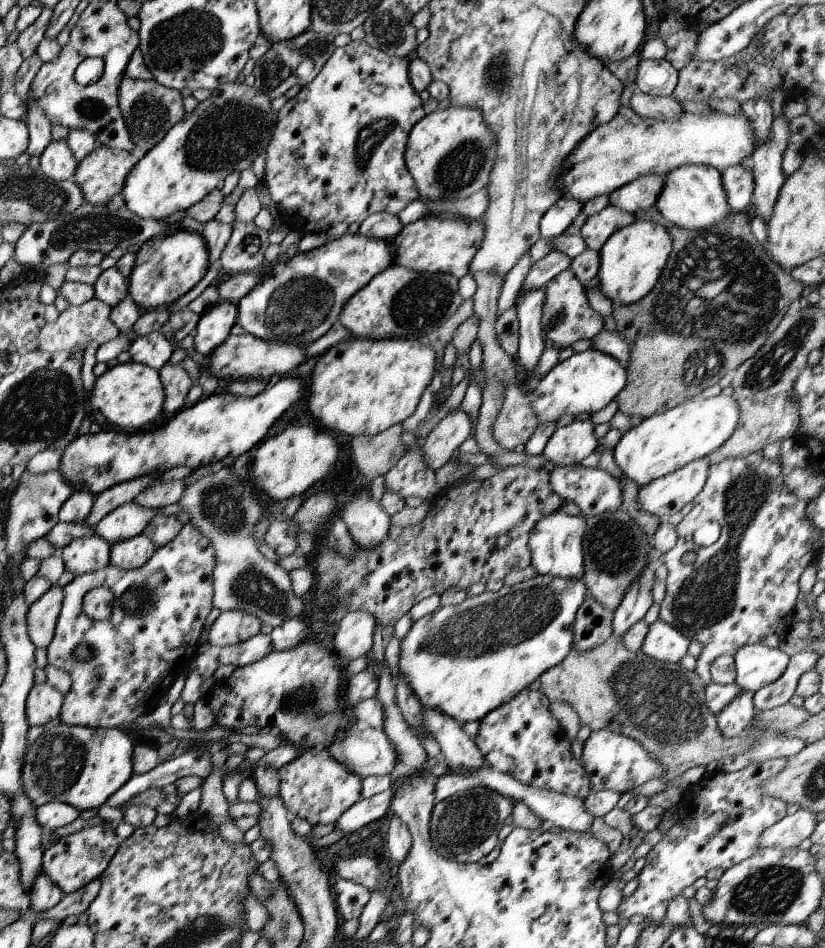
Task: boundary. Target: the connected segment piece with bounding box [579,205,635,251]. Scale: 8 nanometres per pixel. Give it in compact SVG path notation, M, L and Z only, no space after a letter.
M606 205L597 214L585 219L579 235L587 248L598 251L615 230L619 230L633 221L635 218L632 214L623 212L615 206Z

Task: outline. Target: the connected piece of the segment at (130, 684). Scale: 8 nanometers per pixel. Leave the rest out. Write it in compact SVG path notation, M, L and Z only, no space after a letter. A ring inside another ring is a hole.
M185 523L182 525L181 530L175 535L175 538L171 542L167 542L165 546L155 549L155 552L151 555L151 558L147 560L143 566L136 569L123 570L115 566L107 565L101 568L101 570L94 570L74 578L62 588L63 598L62 604L57 617L53 638L49 642L49 646L46 648L46 664L59 666L61 669L67 671L69 678L71 679L71 686L69 686L69 692L63 697L63 702L60 708L59 719L64 722L65 725L79 725L88 726L91 728L118 728L124 732L127 732L127 728L133 723L133 721L145 714L148 711L153 710L158 706L163 698L166 696L169 686L179 678L179 676L186 675L189 670L189 664L191 660L196 657L197 654L197 638L202 630L205 616L212 608L212 570L215 566L215 552L213 552L213 546L209 544L209 540L205 536L201 536L201 532L197 528L193 528L193 524ZM92 588L107 588L111 594L113 594L113 600L111 602L111 612L109 612L109 618L107 620L91 620L83 614L81 610L81 602L83 602L83 596L89 592ZM79 644L87 644L91 646L91 658L89 660L77 660L73 656L73 648L79 646Z

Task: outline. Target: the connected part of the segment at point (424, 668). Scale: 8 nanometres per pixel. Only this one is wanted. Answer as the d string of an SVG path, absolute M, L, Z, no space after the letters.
M536 575L514 585L503 584L497 591L480 592L455 605L439 606L433 614L415 620L401 639L397 677L403 676L421 708L435 708L461 724L477 722L567 656L574 644L571 628L575 612L585 592L585 585L578 579Z

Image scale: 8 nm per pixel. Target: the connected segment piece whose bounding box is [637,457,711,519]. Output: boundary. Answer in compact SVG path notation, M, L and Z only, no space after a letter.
M711 458L695 459L638 489L637 505L659 519L677 514L703 488Z

